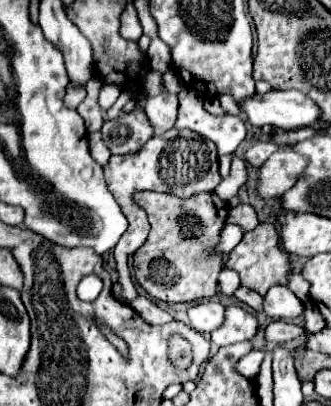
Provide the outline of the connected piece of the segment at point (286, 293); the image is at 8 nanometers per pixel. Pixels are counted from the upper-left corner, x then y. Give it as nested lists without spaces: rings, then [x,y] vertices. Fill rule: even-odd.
[[[277,285],[267,291],[263,301],[263,311],[265,315],[275,319],[295,319],[303,313],[303,305],[289,287]]]

